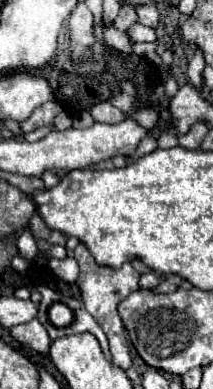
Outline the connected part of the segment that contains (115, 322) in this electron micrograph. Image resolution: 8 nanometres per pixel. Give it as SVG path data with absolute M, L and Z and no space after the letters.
M79 243L75 247L75 259L79 263L79 279L77 279L77 287L81 289L81 299L83 299L83 305L85 309L97 319L97 323L101 325L101 329L105 331L107 339L109 339L109 349L111 349L111 357L113 357L113 363L121 369L127 369L131 365L131 355L129 355L129 341L127 341L127 335L125 335L125 327L123 327L123 321L117 313L117 305L131 293L131 291L137 291L139 289L139 273L129 265L121 265L119 269L115 267L107 267L107 265L99 265L93 255L89 253L89 249Z

